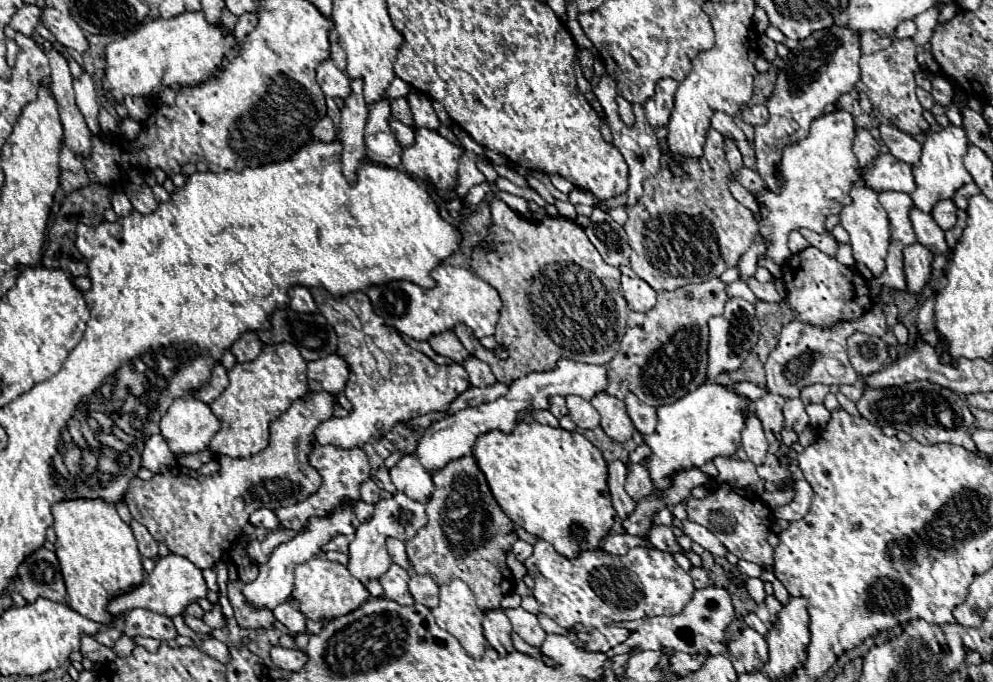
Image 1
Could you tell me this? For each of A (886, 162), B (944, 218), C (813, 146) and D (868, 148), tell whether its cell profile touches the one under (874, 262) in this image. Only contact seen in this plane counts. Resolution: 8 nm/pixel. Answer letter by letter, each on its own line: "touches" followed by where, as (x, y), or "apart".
A: touches (869, 187)
B: apart
C: touches (850, 198)
D: apart

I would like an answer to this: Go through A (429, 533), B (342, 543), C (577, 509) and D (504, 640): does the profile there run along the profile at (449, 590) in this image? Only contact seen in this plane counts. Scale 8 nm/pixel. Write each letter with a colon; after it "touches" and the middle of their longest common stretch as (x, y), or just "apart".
A: touches (460, 580)
B: apart
C: apart
D: touches (484, 636)

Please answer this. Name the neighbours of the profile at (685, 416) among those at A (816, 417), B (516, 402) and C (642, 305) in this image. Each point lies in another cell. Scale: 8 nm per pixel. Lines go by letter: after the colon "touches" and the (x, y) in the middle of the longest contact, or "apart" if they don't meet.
A: apart
B: apart
C: apart

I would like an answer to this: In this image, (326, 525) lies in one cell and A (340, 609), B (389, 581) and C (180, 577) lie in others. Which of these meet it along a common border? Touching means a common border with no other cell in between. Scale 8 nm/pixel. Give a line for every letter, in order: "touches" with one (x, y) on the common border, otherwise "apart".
A: touches (294, 569)
B: apart
C: apart

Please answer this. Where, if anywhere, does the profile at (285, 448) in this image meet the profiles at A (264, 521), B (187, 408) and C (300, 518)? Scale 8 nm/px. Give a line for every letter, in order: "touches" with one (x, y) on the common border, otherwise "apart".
A: touches (256, 510)
B: touches (167, 444)
C: touches (314, 491)

